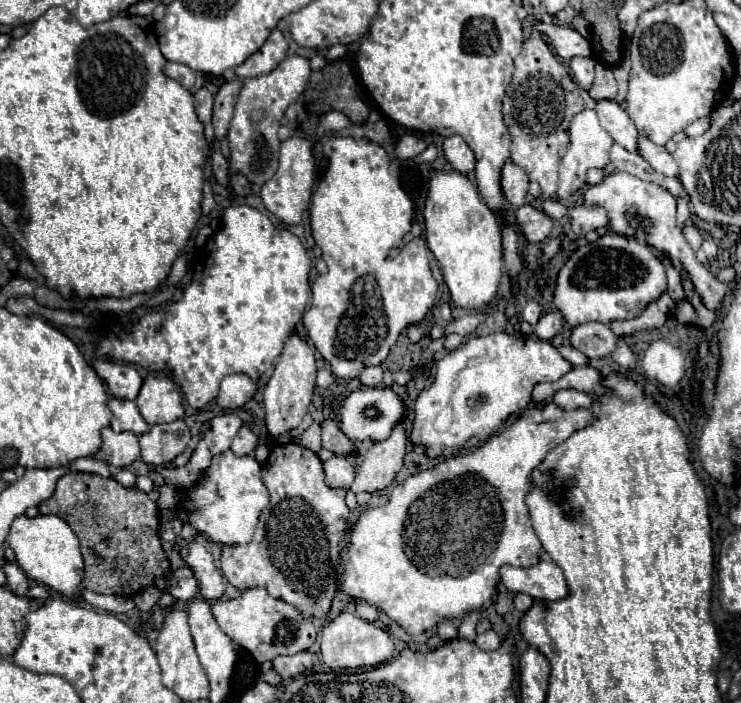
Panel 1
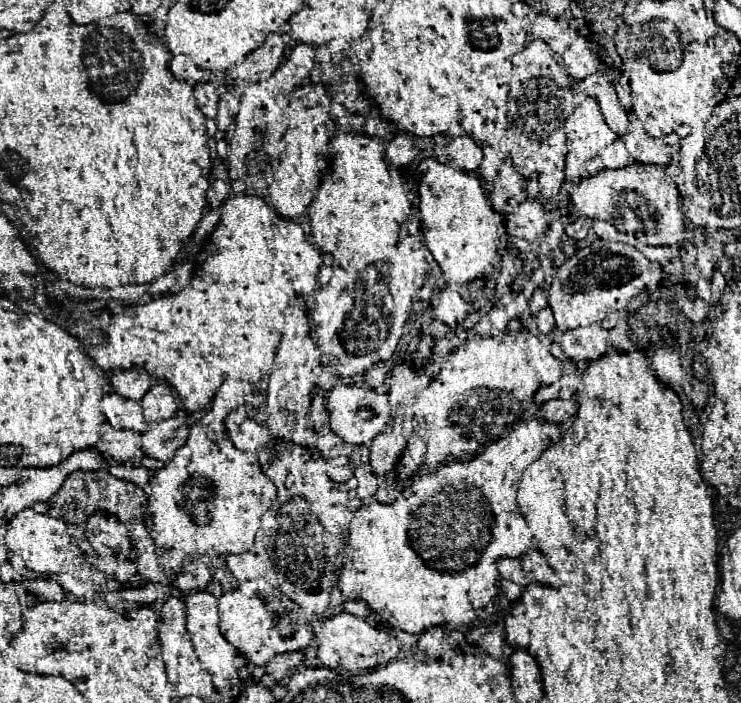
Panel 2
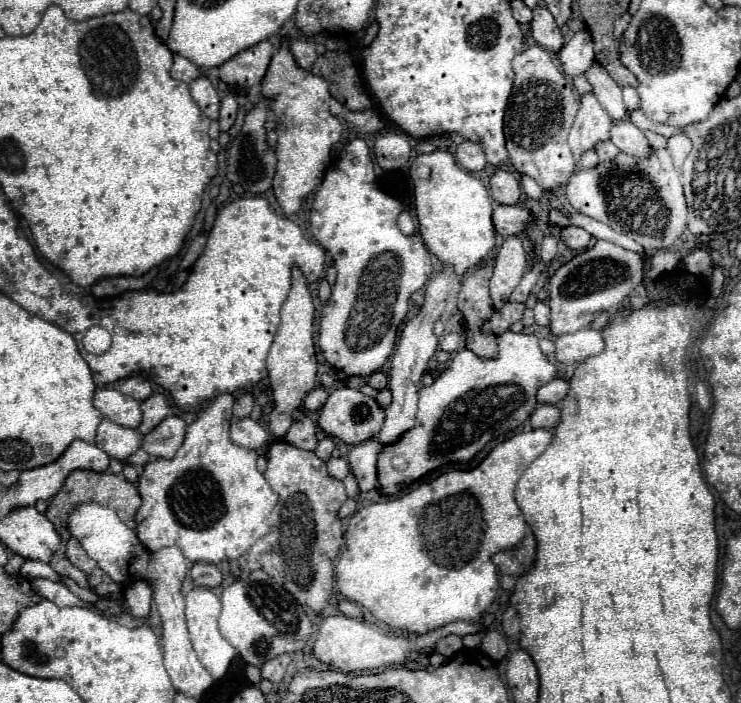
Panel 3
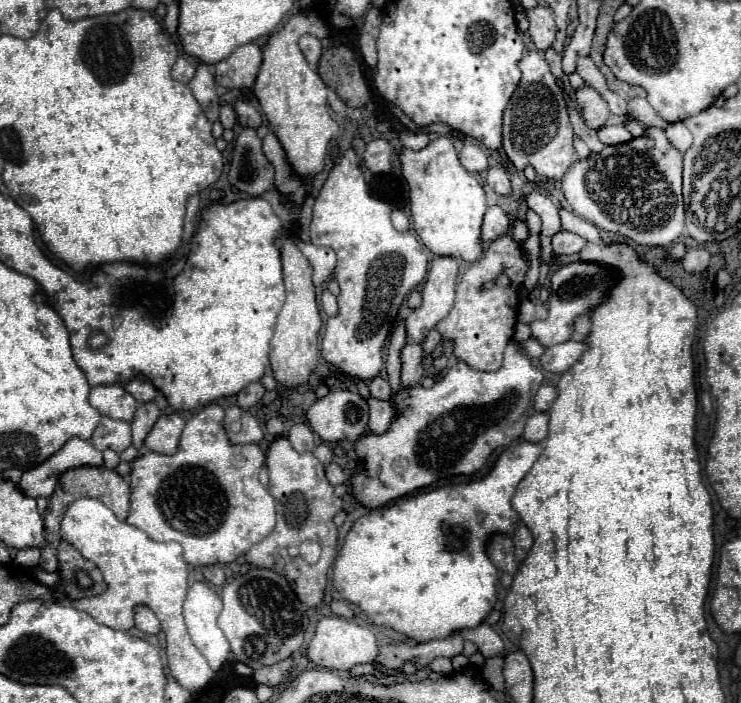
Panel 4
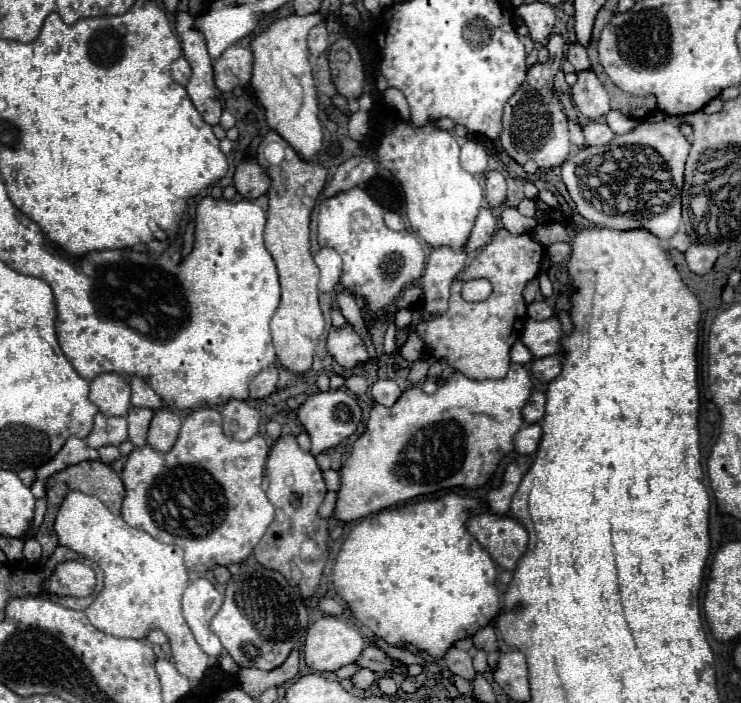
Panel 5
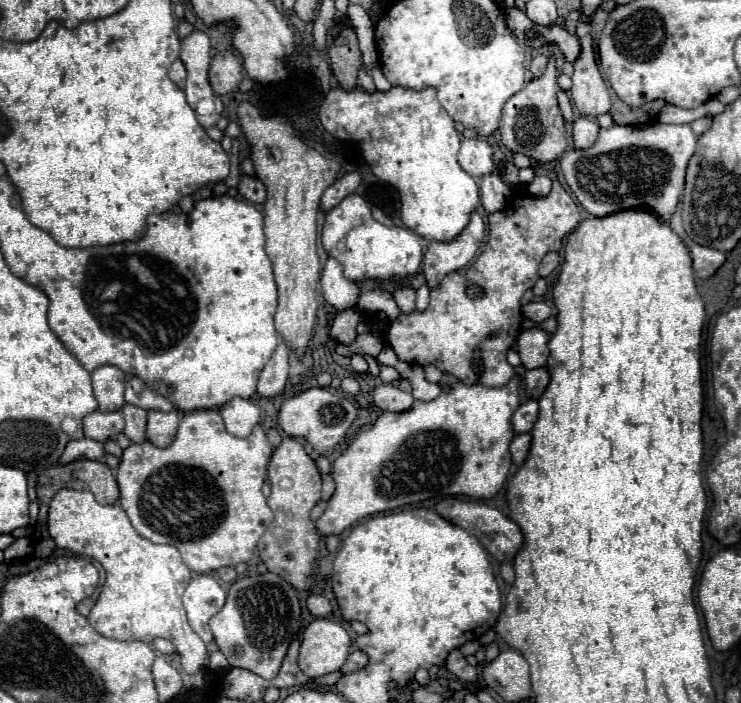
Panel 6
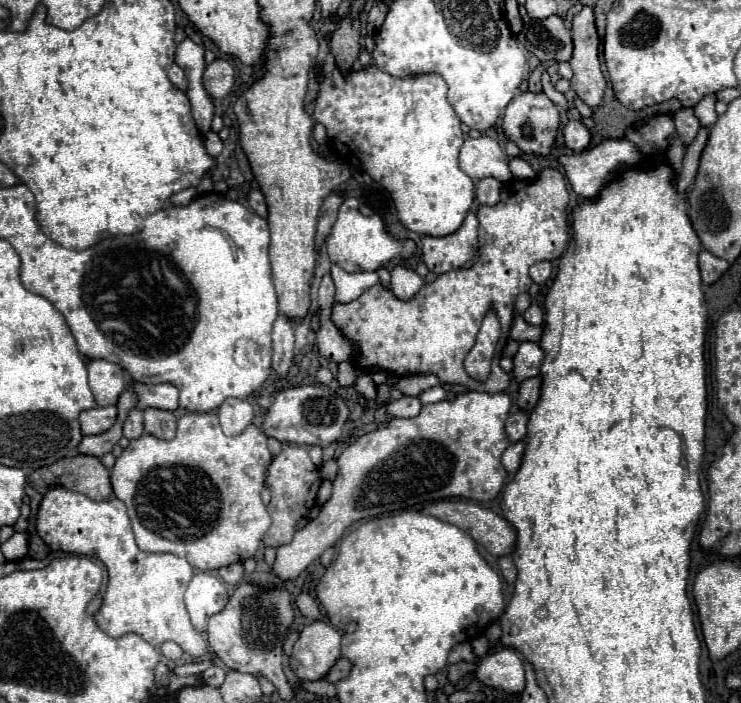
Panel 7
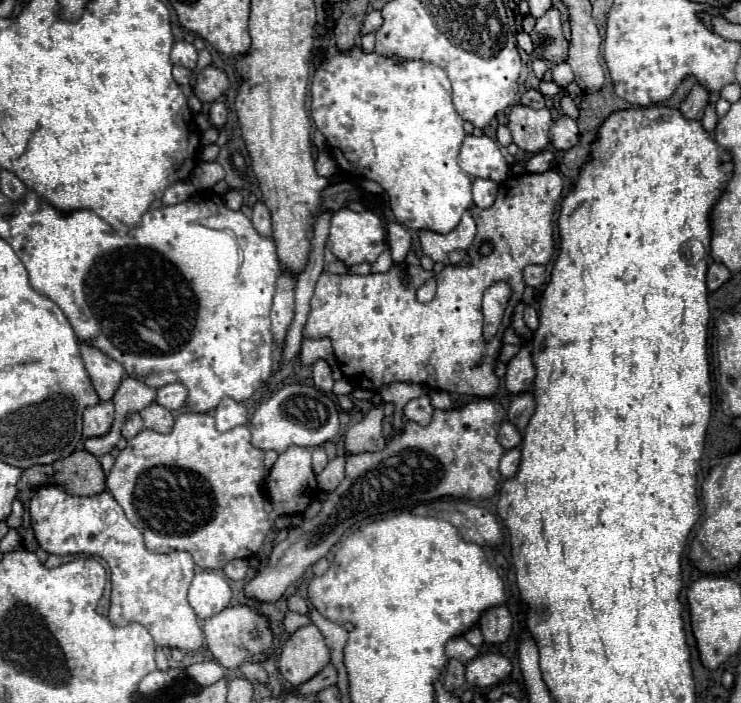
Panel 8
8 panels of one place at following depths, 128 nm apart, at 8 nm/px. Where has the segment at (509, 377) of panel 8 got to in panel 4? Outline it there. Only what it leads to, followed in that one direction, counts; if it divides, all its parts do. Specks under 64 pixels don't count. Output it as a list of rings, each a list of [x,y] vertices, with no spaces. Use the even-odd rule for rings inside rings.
[[[574,262],[562,266],[552,276],[552,288],[550,288],[550,306],[548,306],[548,318],[546,320],[534,320],[530,324],[532,338],[540,342],[540,346],[550,348],[552,344],[562,344],[564,340],[570,340],[572,336],[572,324],[574,318],[580,314],[588,314],[594,306],[598,306],[604,300],[604,294],[614,284],[614,272],[606,270],[596,264],[586,262]]]

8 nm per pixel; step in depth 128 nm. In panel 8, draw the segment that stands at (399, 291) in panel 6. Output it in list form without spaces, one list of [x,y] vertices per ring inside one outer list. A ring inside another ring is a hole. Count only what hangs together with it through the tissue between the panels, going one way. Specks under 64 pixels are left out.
[[[398,222],[388,224],[388,246],[390,246],[390,252],[392,252],[392,260],[396,264],[404,262],[406,252],[410,248],[410,242],[412,242],[412,238],[402,224],[398,224]]]

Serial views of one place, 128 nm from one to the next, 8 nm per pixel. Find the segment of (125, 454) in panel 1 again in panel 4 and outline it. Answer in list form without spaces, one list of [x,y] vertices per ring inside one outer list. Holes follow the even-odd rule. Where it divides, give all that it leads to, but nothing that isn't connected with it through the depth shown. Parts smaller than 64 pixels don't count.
[[[102,416],[98,428],[94,430],[90,442],[94,444],[96,450],[114,450],[114,452],[122,452],[132,444],[132,436],[130,436],[130,424],[122,422],[122,420],[112,420],[108,416]]]

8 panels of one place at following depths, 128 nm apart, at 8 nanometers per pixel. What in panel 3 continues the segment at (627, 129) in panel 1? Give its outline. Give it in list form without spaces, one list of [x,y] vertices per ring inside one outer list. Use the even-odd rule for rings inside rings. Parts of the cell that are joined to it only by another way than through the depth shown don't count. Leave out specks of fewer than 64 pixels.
[[[594,62],[592,68],[588,68],[588,72],[584,76],[590,82],[592,92],[598,98],[598,102],[602,104],[602,108],[614,120],[624,118],[626,108],[624,108],[624,102],[622,102],[622,88],[608,76],[608,72],[598,62]]]

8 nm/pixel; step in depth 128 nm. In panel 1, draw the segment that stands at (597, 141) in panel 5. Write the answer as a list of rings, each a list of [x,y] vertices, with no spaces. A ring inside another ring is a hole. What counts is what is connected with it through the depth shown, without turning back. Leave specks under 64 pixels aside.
[[[638,136],[638,154],[660,174],[664,176],[678,176],[678,166],[674,162],[674,158],[668,154],[668,150],[664,146],[654,144],[652,140],[648,140],[646,136]]]

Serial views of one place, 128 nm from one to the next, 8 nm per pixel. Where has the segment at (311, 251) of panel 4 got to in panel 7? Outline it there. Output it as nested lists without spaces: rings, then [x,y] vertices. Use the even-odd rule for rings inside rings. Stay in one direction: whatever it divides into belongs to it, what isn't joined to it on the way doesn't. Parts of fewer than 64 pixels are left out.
[[[338,264],[332,266],[332,280],[336,284],[336,300],[338,302],[352,302],[356,300],[362,292],[372,288],[378,282],[376,272],[346,272]]]

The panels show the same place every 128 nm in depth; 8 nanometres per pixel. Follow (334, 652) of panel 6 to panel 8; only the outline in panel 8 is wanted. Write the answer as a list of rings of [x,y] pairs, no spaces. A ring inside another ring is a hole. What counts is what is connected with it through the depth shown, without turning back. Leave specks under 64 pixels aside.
[[[314,624],[298,628],[282,646],[280,674],[292,686],[298,686],[318,674],[330,662],[328,648]]]

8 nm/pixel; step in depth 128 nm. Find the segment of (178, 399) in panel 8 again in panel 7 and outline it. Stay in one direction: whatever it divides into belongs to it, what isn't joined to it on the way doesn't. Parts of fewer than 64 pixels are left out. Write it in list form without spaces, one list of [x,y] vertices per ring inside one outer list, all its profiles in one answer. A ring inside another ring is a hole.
[[[134,384],[138,408],[160,408],[174,412],[178,408],[178,388],[172,384]]]

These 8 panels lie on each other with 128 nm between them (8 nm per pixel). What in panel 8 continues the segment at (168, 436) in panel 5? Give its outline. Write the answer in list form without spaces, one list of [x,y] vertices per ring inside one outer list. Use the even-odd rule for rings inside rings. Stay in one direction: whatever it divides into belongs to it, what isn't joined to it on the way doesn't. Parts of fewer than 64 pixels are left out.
[[[152,402],[148,408],[140,410],[140,416],[144,420],[144,426],[150,428],[150,430],[156,430],[156,432],[170,432],[172,430],[172,424],[174,424],[174,416],[170,410],[166,410],[164,406]]]

